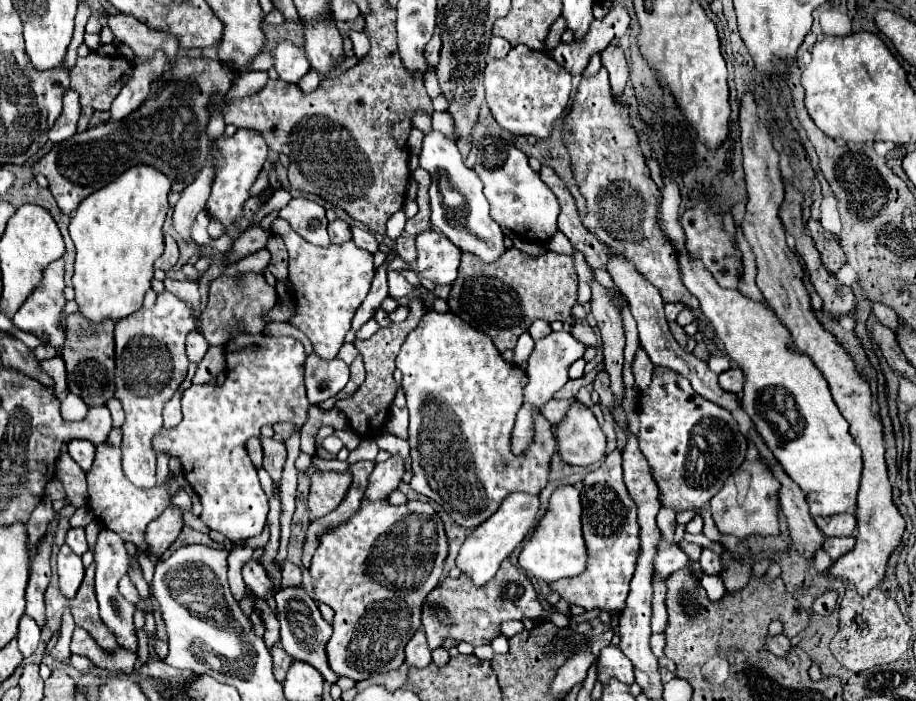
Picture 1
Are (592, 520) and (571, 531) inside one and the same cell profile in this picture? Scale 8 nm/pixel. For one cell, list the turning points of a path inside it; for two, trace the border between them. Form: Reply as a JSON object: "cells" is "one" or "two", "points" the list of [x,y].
{"cells":"two","points":[[549,584],[564,578],[575,577],[575,575],[582,573],[586,569],[588,553],[581,527],[582,505],[580,492]]}

